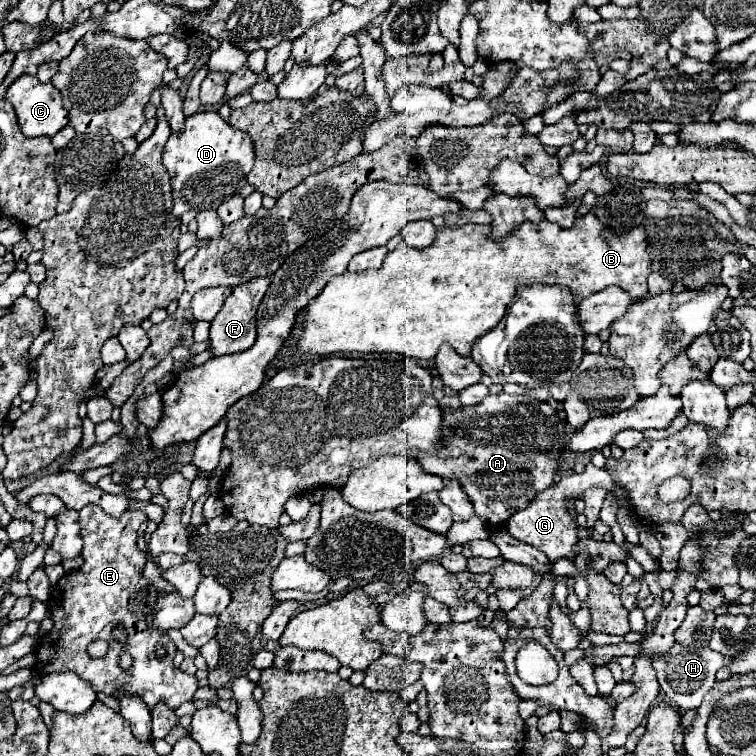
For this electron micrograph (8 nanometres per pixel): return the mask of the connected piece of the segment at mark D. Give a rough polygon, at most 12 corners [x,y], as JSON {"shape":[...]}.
{"shape":[[217,111],[187,117],[163,165],[173,213],[245,187],[253,141]]}

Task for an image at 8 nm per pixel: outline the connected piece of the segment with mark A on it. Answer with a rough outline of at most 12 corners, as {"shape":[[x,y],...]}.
{"shape":[[487,395],[445,411],[445,455],[501,527],[555,481],[567,431],[549,403]]}

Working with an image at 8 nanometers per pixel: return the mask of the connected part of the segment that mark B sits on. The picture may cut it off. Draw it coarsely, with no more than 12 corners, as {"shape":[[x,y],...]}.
{"shape":[[437,229],[331,277],[293,359],[467,357],[517,289],[647,293],[643,229]]}

